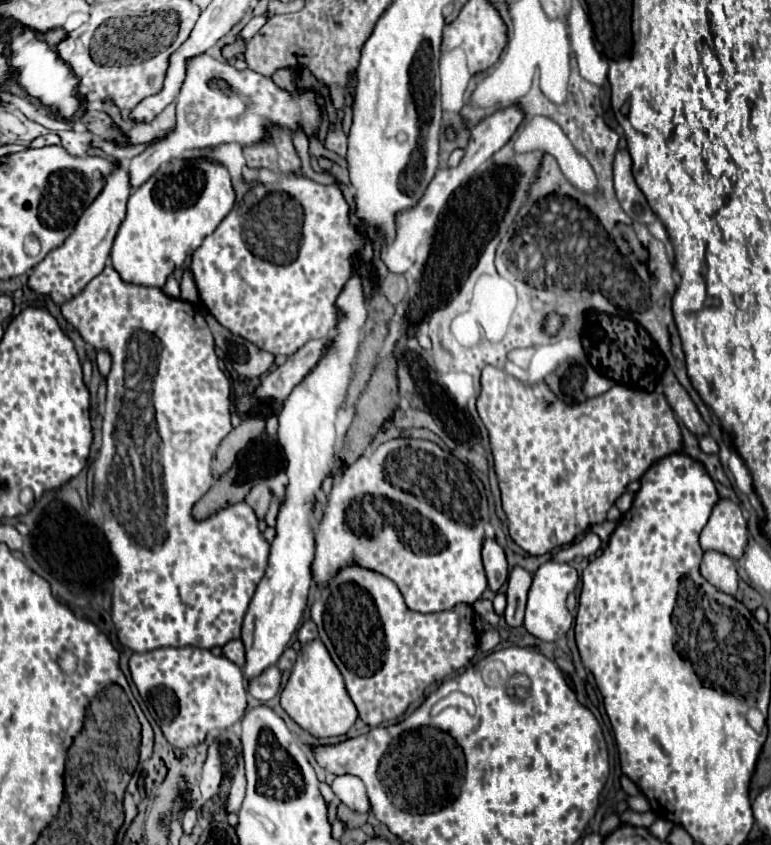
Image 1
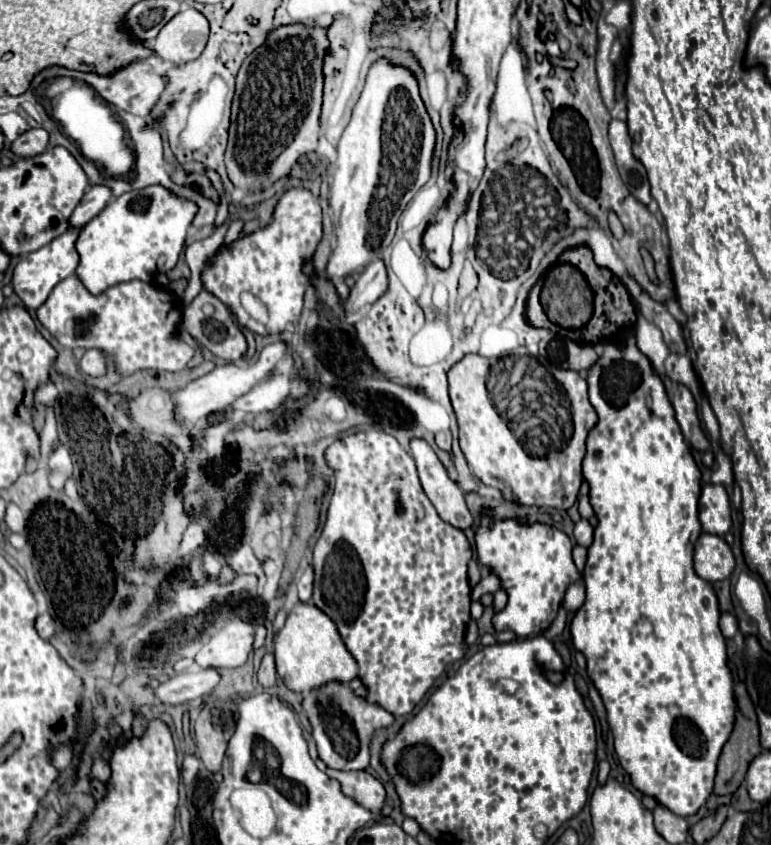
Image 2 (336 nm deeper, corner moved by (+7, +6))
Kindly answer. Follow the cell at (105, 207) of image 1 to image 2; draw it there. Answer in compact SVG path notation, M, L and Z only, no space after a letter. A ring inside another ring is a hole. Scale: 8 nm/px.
M68 230L62 236L54 238L50 244L38 248L36 252L24 254L22 260L16 264L14 268L14 278L12 278L12 286L14 292L22 298L22 302L26 304L26 308L38 308L44 304L44 300L48 298L48 294L52 292L52 288L64 280L66 276L70 276L76 266L78 266L78 252L74 248L74 242L78 238L78 230Z

